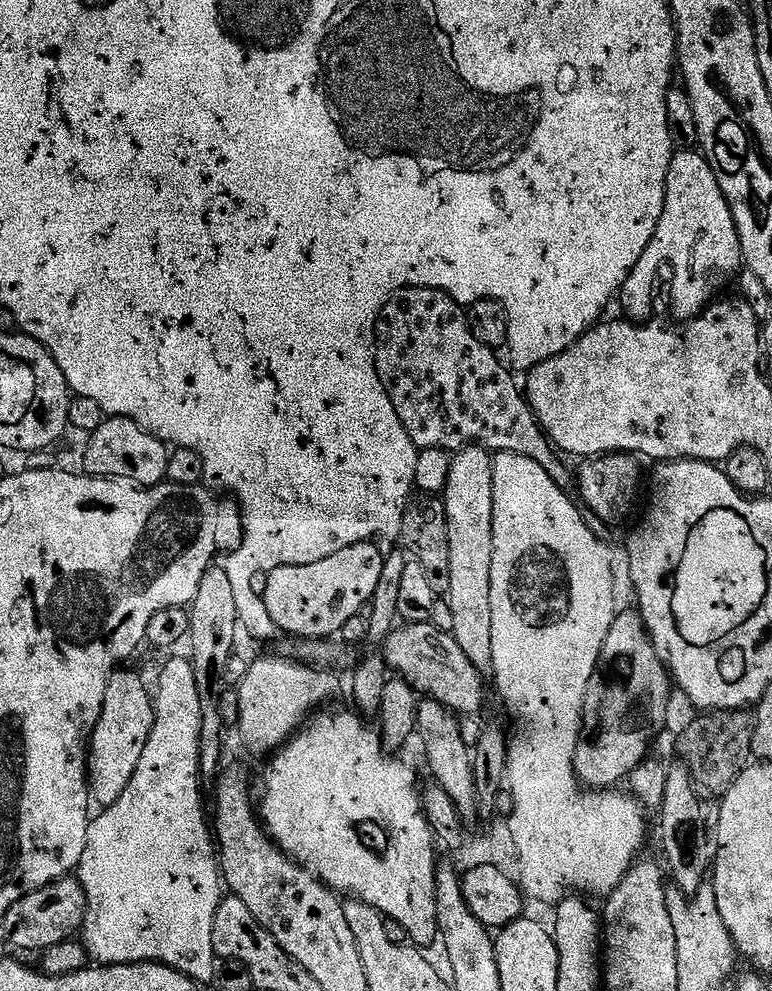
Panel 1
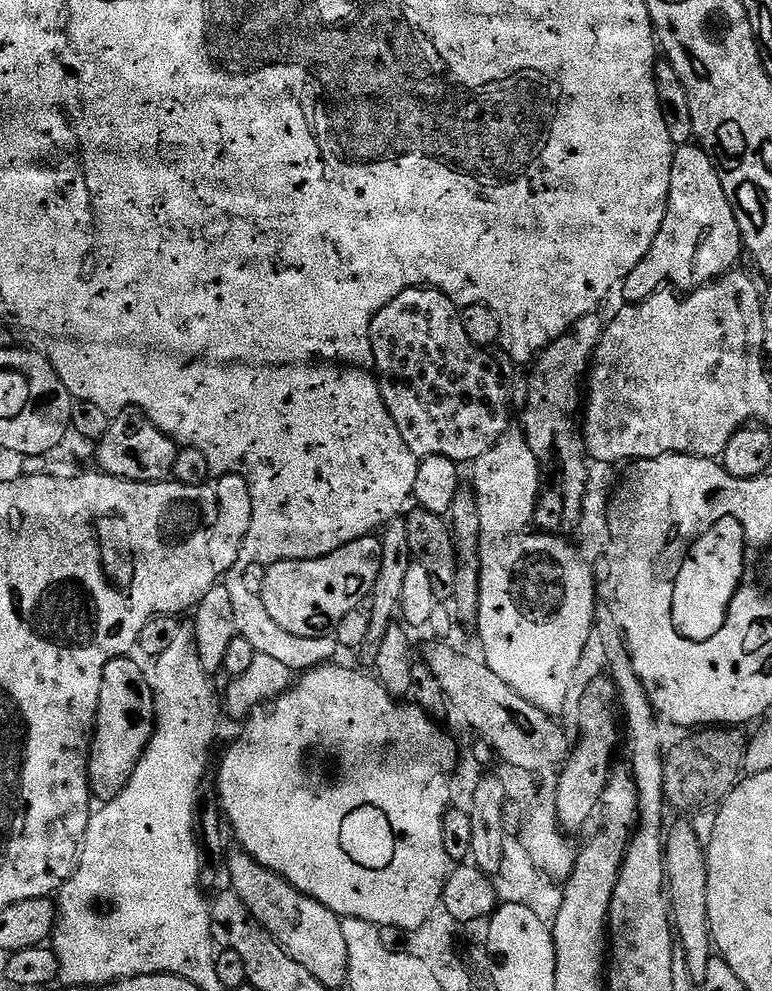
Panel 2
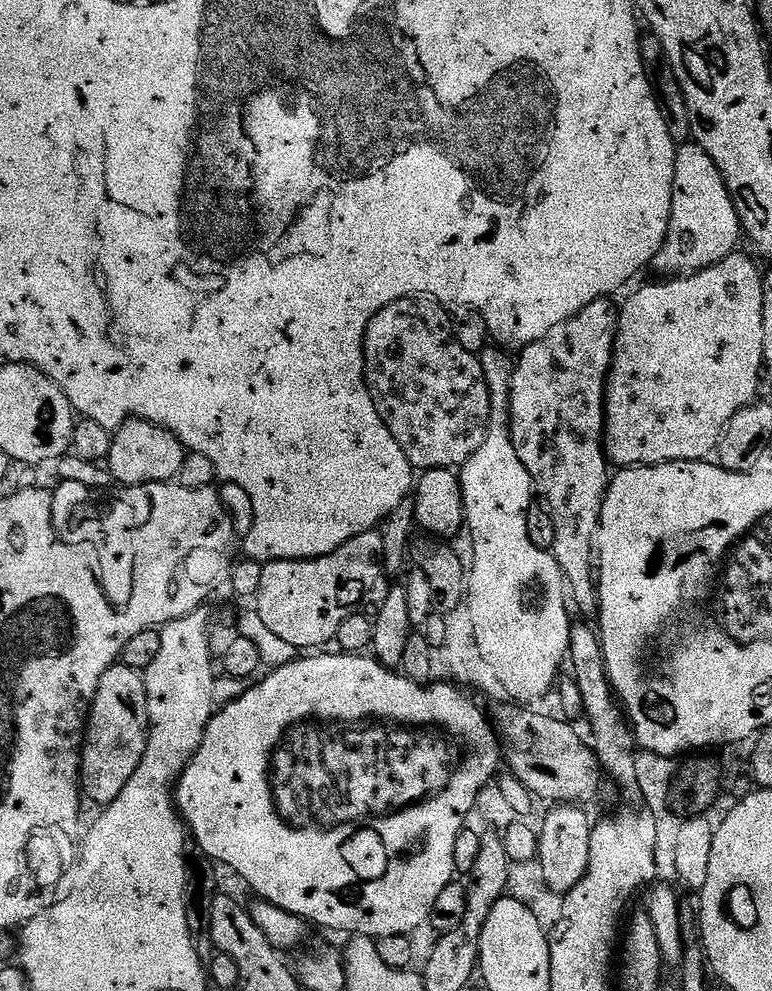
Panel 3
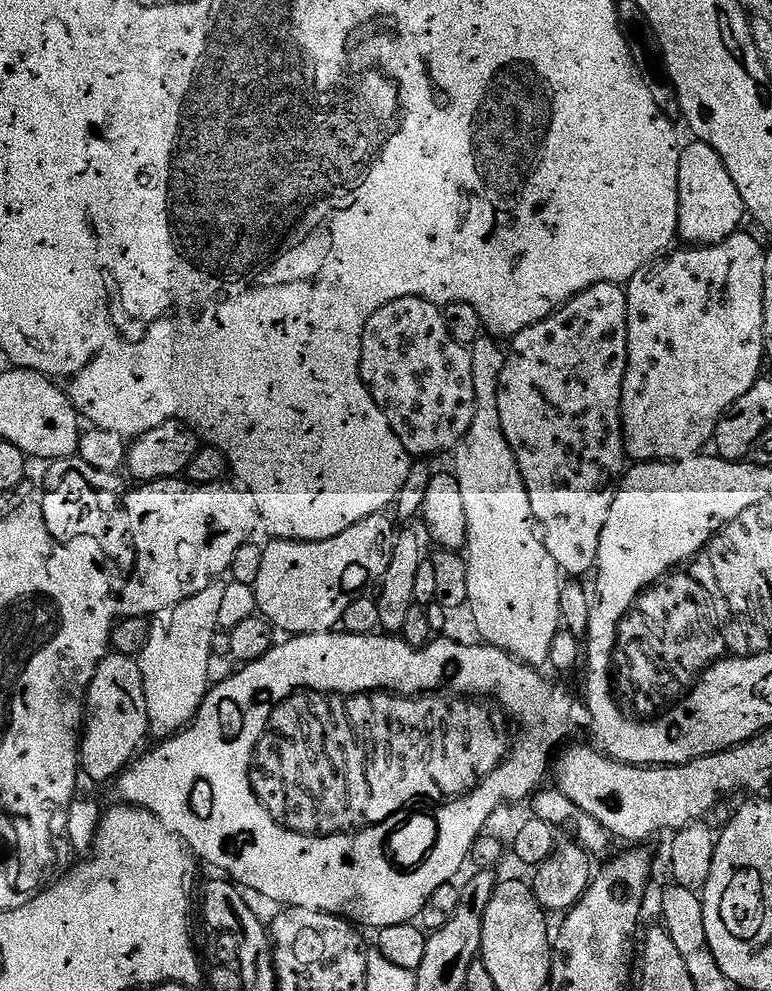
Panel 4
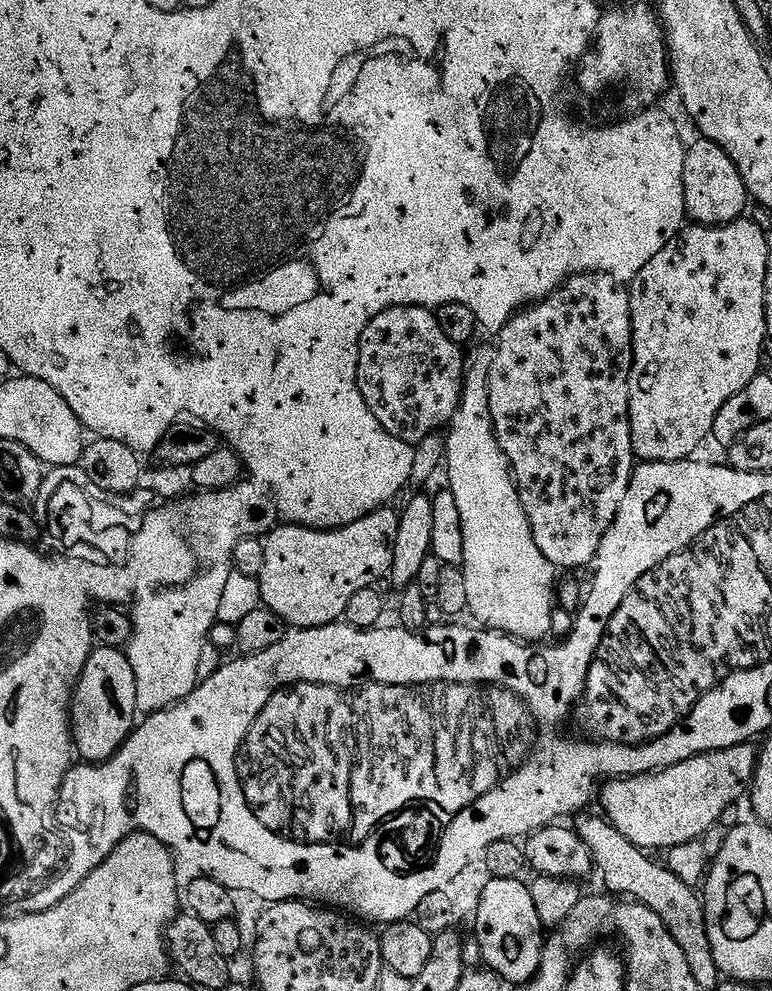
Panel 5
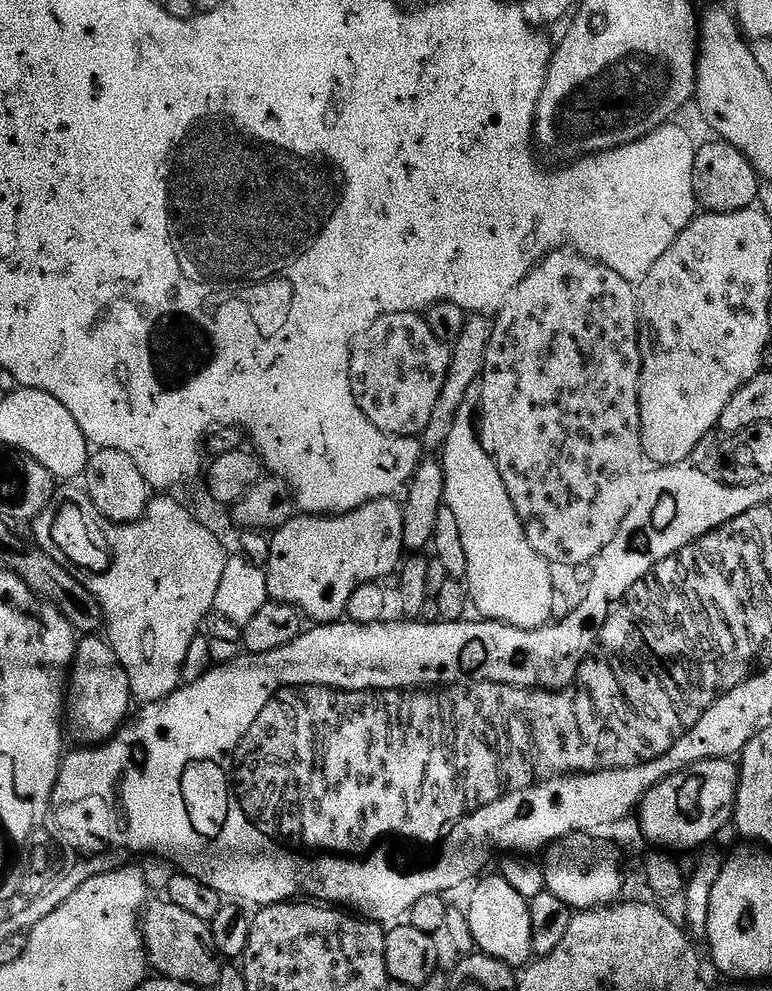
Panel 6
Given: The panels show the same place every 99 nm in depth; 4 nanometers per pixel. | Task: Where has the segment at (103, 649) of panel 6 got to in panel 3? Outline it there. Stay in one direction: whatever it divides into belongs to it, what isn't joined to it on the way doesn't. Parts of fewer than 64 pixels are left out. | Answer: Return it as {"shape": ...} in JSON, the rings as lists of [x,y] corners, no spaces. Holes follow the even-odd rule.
{"shape":[[[117,662],[98,682],[98,694],[88,714],[84,747],[80,757],[82,792],[99,806],[113,804],[126,782],[138,770],[148,745],[148,695],[144,677],[130,665]]]}

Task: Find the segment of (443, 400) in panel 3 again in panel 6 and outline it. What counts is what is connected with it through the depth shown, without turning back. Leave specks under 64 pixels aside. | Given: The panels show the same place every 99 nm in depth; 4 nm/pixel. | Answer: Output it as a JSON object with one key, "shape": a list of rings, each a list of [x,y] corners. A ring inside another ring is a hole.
{"shape":[[[420,312],[378,317],[356,336],[350,354],[352,393],[362,414],[387,435],[419,437],[434,414],[442,386],[446,386],[451,357],[451,347],[436,337]]]}

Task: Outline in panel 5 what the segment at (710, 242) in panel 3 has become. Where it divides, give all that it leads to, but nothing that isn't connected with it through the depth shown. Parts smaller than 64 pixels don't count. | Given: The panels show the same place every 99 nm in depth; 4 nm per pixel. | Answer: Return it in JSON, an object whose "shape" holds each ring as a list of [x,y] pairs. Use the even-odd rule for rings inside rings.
{"shape":[[[696,138],[693,144],[691,141],[684,154],[684,206],[687,215],[698,224],[729,224],[731,220],[739,220],[745,215],[747,204],[750,204],[750,197],[742,182],[742,174],[738,174],[738,166],[734,166],[726,150],[713,140]]]}

